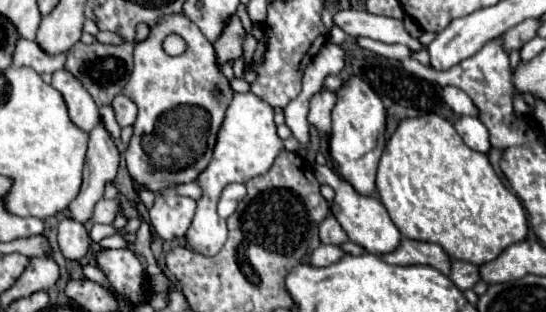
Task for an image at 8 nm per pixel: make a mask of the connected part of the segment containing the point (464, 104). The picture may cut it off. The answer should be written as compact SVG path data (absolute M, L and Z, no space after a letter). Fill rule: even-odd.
M445 86L443 88L443 100L453 108L453 112L463 114L463 116L477 116L477 110L471 102L471 98L465 92L459 92L455 86Z

